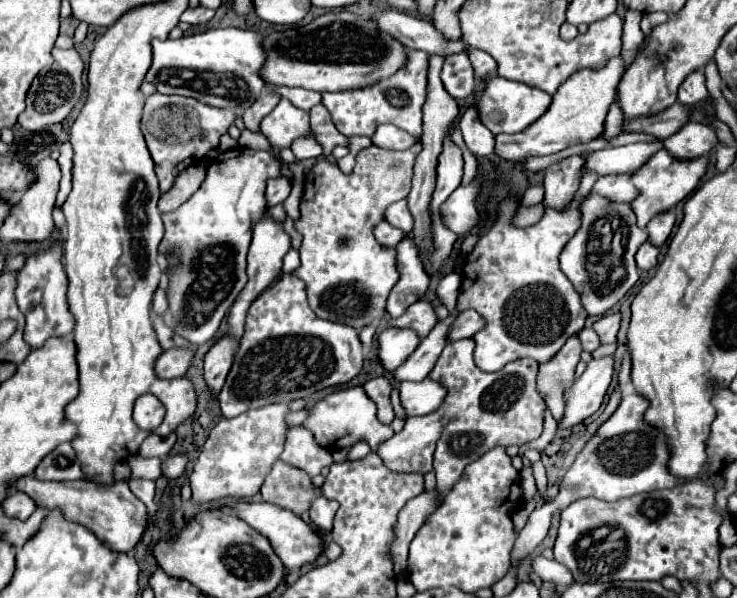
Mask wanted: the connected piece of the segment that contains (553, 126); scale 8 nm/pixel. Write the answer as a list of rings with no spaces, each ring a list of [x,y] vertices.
[[[618,55],[618,57],[608,59],[600,67],[594,67],[594,69],[584,67],[584,69],[576,71],[558,87],[556,95],[552,97],[552,105],[542,115],[542,119],[538,119],[536,123],[532,123],[532,127],[520,131],[520,133],[496,135],[494,153],[502,159],[522,161],[524,157],[530,157],[530,155],[552,155],[570,145],[588,143],[588,141],[596,139],[604,131],[606,113],[616,99],[616,87],[620,83],[622,75],[626,73],[626,69],[628,69],[628,65],[626,65],[624,57]]]

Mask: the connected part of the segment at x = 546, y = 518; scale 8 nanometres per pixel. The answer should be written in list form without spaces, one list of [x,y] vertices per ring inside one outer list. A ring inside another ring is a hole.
[[[628,393],[622,397],[618,409],[614,415],[600,425],[600,429],[594,433],[594,437],[584,445],[584,449],[576,455],[570,469],[564,473],[560,481],[560,493],[552,503],[546,503],[538,507],[526,527],[518,533],[514,549],[512,549],[512,563],[528,557],[548,535],[548,529],[552,525],[554,513],[564,511],[570,503],[582,497],[594,497],[602,501],[616,501],[622,497],[630,497],[644,491],[656,491],[656,489],[668,489],[676,487],[682,481],[668,475],[668,445],[662,431],[650,427],[644,423],[644,411],[648,407],[648,401],[640,397],[638,393]]]

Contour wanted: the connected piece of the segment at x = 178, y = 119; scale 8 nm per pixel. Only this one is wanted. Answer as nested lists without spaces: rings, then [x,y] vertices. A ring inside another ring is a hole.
[[[154,93],[146,99],[142,115],[142,133],[148,151],[156,163],[156,175],[160,181],[160,193],[168,193],[176,177],[194,163],[192,155],[206,155],[210,149],[218,147],[218,139],[234,123],[234,111],[208,107],[196,99],[180,95],[160,95]]]

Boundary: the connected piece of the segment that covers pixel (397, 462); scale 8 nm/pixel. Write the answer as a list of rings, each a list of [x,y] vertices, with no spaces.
[[[436,413],[408,417],[404,429],[380,445],[378,455],[392,471],[424,475],[432,469],[432,455],[440,439],[440,429],[442,419]]]

